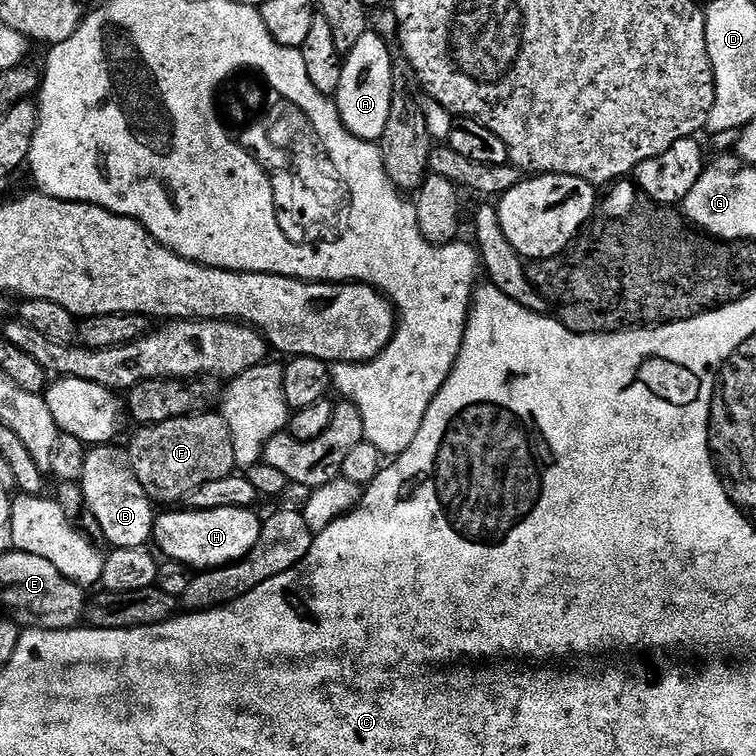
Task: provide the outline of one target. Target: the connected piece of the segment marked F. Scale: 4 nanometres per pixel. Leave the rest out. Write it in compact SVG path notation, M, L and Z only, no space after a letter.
M215 411L197 412L190 416L179 416L166 422L146 424L139 429L140 433L132 440L132 445L127 445L126 451L132 462L134 474L145 488L146 494L153 502L161 500L164 506L172 506L175 500L182 501L202 486L203 483L214 479L226 478L237 471L236 459L234 458L234 442L230 434L230 426L226 423L223 415Z

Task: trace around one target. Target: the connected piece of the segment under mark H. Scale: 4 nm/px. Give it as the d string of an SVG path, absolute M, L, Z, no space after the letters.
M222 508L222 509L198 509L198 510L185 510L186 512L172 512L176 510L164 510L155 517L155 535L154 544L161 548L165 553L163 554L169 560L177 560L183 564L188 565L193 570L207 570L209 568L223 568L225 564L234 564L236 561L241 560L245 554L255 546L260 537L260 525L262 523L261 517L255 516L255 511L252 508Z

